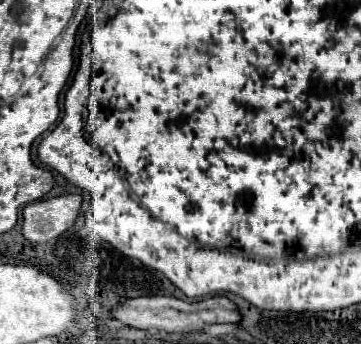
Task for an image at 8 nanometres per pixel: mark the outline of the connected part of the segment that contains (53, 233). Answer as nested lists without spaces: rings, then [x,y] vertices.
[[[59,195],[41,199],[23,209],[23,237],[31,243],[47,243],[65,233],[77,219],[81,195]]]

